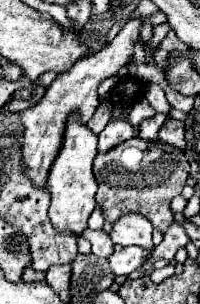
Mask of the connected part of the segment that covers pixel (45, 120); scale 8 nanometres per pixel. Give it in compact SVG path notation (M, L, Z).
M141 18L129 20L123 26L123 30L105 48L101 48L97 54L93 54L89 58L81 58L81 62L77 62L67 74L59 74L53 80L53 84L47 88L47 92L39 104L19 112L21 122L25 126L21 164L25 168L27 178L33 182L33 186L43 188L47 182L49 166L55 162L57 150L61 150L61 134L65 134L65 118L69 118L69 114L73 114L73 110L77 110L77 114L81 114L81 122L87 124L91 120L91 116L95 114L95 110L99 106L97 86L105 78L115 76L117 70L129 62L129 58L133 56L133 44L141 40L139 28L141 28Z

